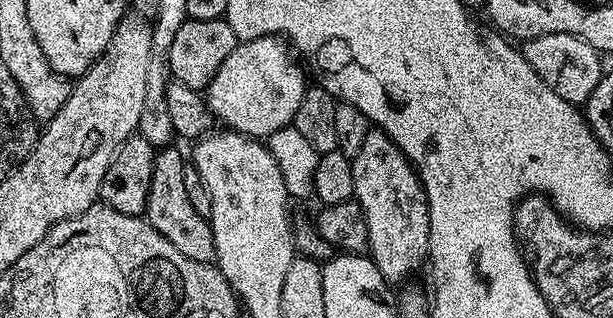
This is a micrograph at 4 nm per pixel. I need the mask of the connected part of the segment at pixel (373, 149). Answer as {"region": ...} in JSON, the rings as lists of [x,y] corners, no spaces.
{"region":[[[371,128],[364,147],[352,159],[353,200],[360,203],[364,211],[364,223],[368,223],[368,256],[376,263],[380,275],[386,281],[397,283],[410,277],[418,268],[423,268],[430,247],[430,220],[428,219],[428,199],[418,178],[414,166],[402,154],[402,147],[397,146],[388,134],[381,129]]]}

